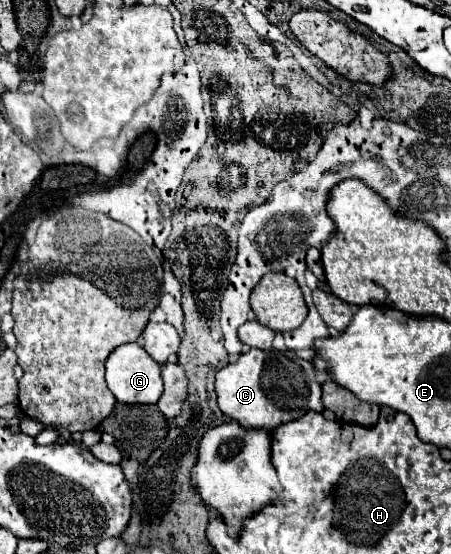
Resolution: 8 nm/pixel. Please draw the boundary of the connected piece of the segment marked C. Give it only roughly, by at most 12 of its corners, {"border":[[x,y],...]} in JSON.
{"border":[[248,350],[216,374],[244,428],[324,412],[316,370],[292,350]]}

